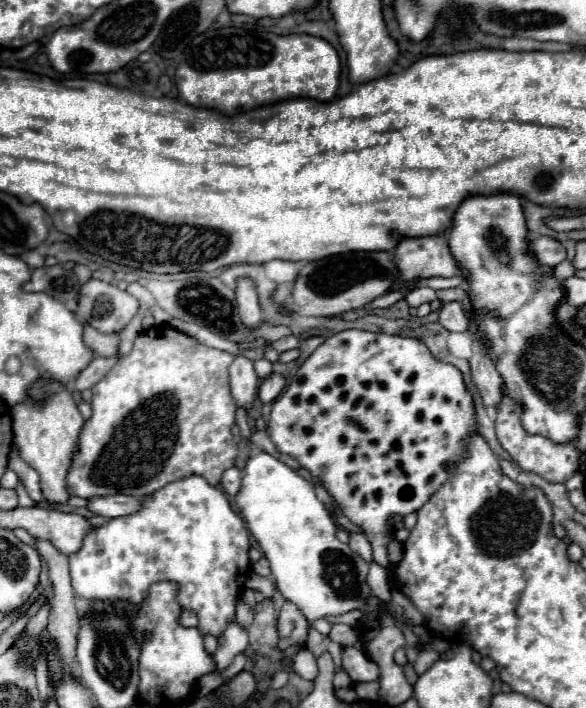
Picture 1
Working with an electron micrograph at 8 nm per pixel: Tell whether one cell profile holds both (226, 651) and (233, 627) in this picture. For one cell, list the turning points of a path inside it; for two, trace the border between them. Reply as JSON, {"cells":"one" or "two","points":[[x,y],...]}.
{"cells":"one","points":[[233,639]]}

